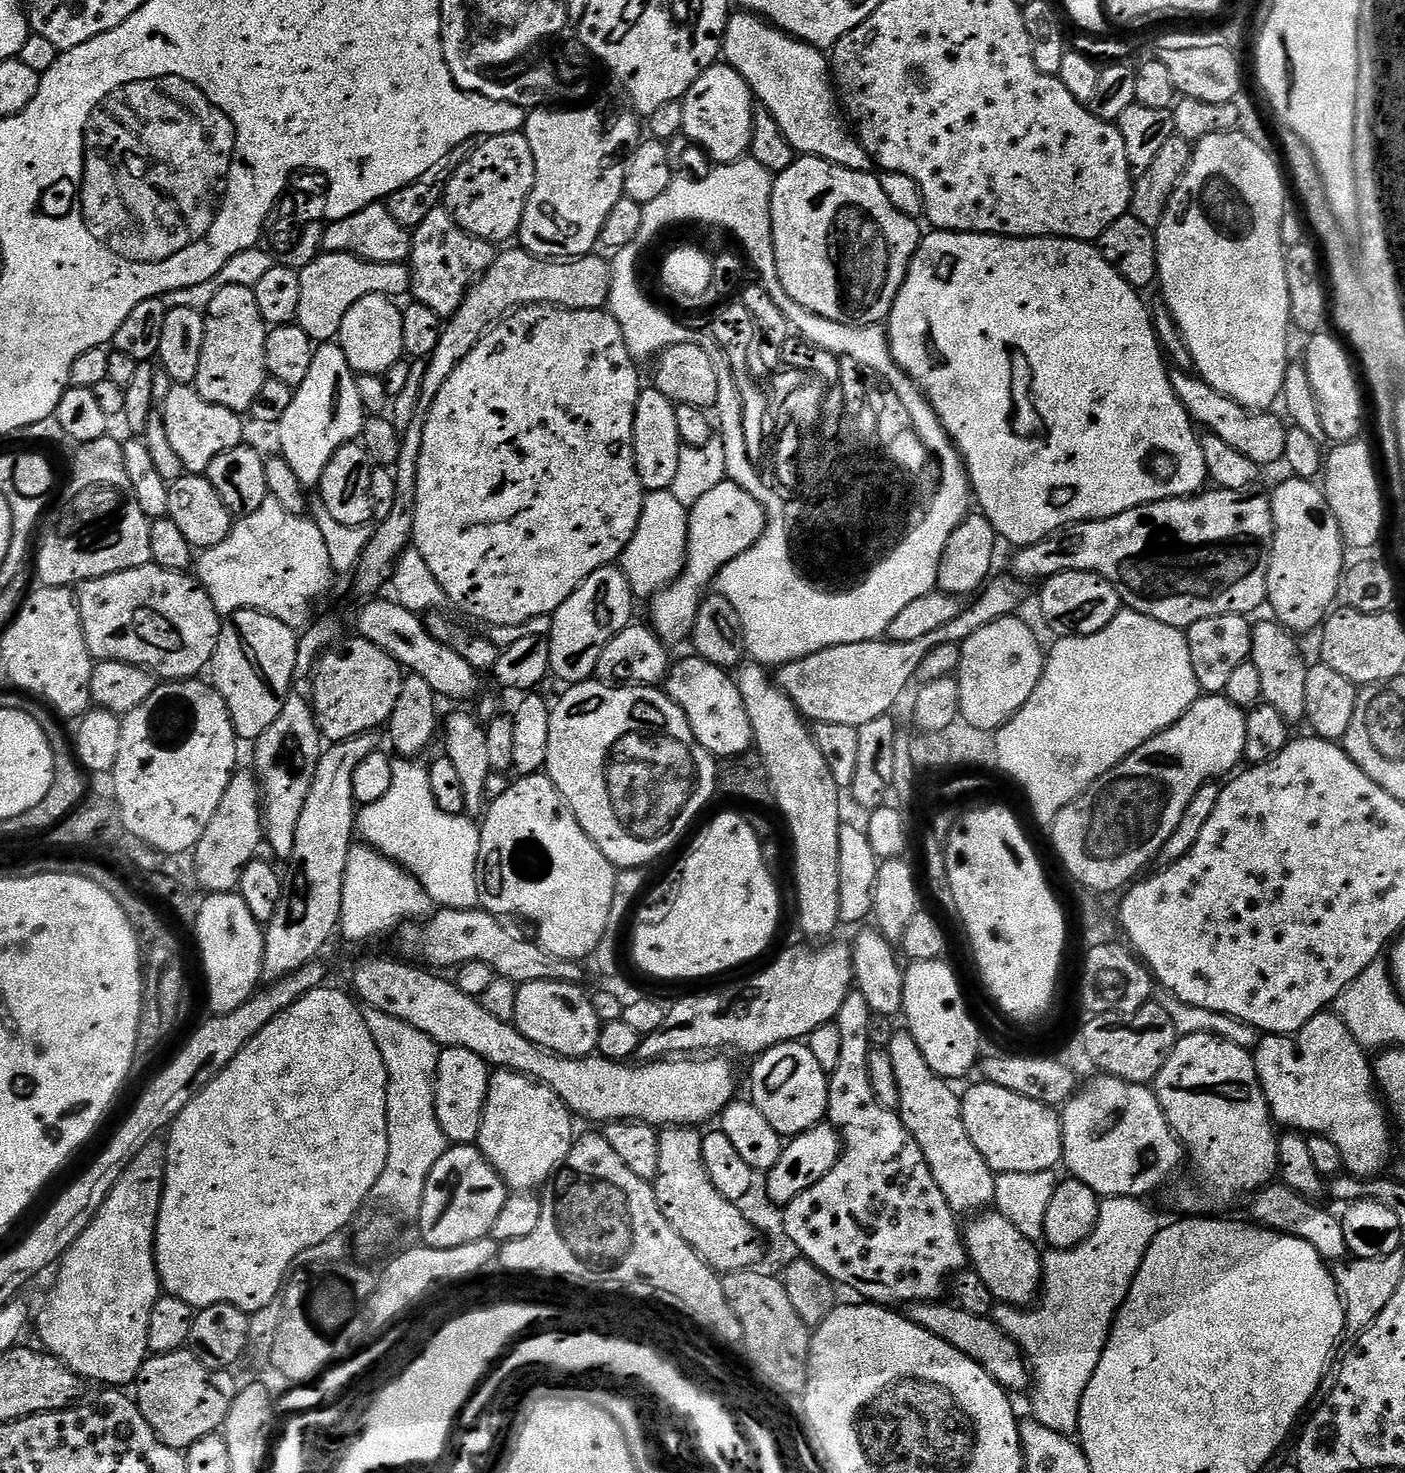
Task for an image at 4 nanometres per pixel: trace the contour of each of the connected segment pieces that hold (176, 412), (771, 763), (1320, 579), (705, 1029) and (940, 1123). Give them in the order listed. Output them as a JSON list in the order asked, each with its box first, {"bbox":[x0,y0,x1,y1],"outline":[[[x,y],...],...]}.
[{"bbox":[162,383,245,473],"outline":[[[173,383],[171,387],[164,396],[162,407],[166,435],[170,437],[178,458],[182,458],[185,473],[207,473],[210,462],[214,462],[218,454],[226,454],[226,450],[234,450],[234,446],[245,443],[241,413],[226,410],[226,406],[218,406],[214,402],[206,402],[206,398],[202,398],[202,394],[198,394],[191,384]]]},{"bbox":[734,662,842,938],"outline":[[[744,662],[735,669],[734,679],[738,690],[742,694],[742,702],[744,703],[744,714],[750,718],[750,726],[752,727],[752,738],[754,741],[755,751],[760,753],[762,762],[768,771],[768,777],[772,783],[774,793],[774,804],[784,811],[784,816],[788,819],[788,828],[792,831],[792,848],[796,851],[796,904],[800,907],[800,928],[808,936],[824,936],[820,938],[828,938],[836,927],[841,927],[840,907],[838,906],[838,834],[840,833],[840,825],[842,817],[840,817],[840,796],[842,790],[834,782],[834,774],[830,774],[830,766],[826,766],[826,758],[822,758],[822,750],[818,750],[816,741],[812,739],[812,728],[806,723],[800,711],[794,706],[794,702],[786,693],[776,685],[775,679],[768,676],[769,669],[763,664],[755,662]]]},{"bbox":[1267,478,1346,632],"outline":[[[1287,478],[1270,492],[1272,502],[1272,557],[1268,567],[1267,607],[1289,632],[1319,629],[1342,588],[1346,571],[1346,545],[1338,522],[1324,497],[1324,489],[1311,480]]]},{"bbox":[639,942,854,1062],"outline":[[[824,942],[821,948],[788,948],[765,972],[760,972],[753,978],[749,984],[744,984],[737,990],[736,996],[727,996],[724,992],[708,992],[705,996],[684,996],[677,1002],[673,1008],[669,1007],[664,1014],[664,1021],[658,1030],[654,1030],[654,1034],[643,1037],[640,1041],[639,1059],[644,1062],[653,1062],[663,1060],[665,1058],[675,1057],[677,1054],[716,1054],[719,1048],[733,1048],[736,1052],[745,1052],[749,1058],[755,1058],[762,1052],[775,1044],[787,1044],[789,1042],[803,1041],[814,1030],[818,1030],[818,1026],[823,1024],[831,1024],[836,1019],[838,1010],[842,1010],[842,1002],[846,1002],[848,993],[853,991],[854,981],[852,978],[852,950],[847,943],[845,944],[828,944],[832,942]]]},{"bbox":[887,1030,997,1214],"outline":[[[907,1030],[896,1031],[887,1049],[898,1078],[900,1117],[914,1142],[922,1146],[922,1154],[930,1166],[930,1174],[934,1174],[934,1182],[938,1182],[938,1190],[946,1194],[946,1202],[957,1214],[980,1214],[991,1209],[997,1173],[992,1171],[986,1158],[978,1154],[978,1146],[970,1142],[970,1134],[966,1134],[966,1122],[962,1122],[960,1109],[961,1097],[958,1092],[956,1096],[952,1089],[955,1087],[930,1070],[926,1058],[922,1058],[922,1050],[918,1050],[918,1042],[914,1042]]]}]

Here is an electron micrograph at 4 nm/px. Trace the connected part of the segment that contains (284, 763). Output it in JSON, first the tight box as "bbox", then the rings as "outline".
{"bbox":[254,690,322,862],"outline":[[[299,690],[289,692],[286,702],[282,706],[282,714],[278,714],[277,720],[270,726],[270,730],[266,730],[266,734],[262,734],[254,741],[254,748],[256,748],[256,768],[254,767],[254,775],[260,785],[262,793],[262,823],[264,825],[264,839],[267,847],[272,847],[272,852],[277,856],[277,861],[284,860],[284,862],[291,861],[292,851],[294,850],[294,830],[298,826],[298,818],[302,814],[302,806],[306,806],[306,794],[310,794],[310,786],[314,782],[314,770],[318,770],[318,762],[320,761],[320,753],[322,751],[322,737],[320,734],[320,727],[316,725],[316,713],[312,711],[312,701],[307,695],[304,696]]]}

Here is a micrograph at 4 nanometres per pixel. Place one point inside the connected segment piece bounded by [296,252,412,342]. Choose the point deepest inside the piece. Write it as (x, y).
(332, 283)

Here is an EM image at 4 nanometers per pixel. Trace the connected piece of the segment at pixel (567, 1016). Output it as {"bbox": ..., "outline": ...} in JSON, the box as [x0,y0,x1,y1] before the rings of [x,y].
{"bbox":[514,980,600,1058],"outline":[[[539,980],[538,982],[526,982],[525,984],[521,984],[518,987],[518,1006],[514,1006],[514,1014],[515,1018],[515,1026],[516,1029],[521,1032],[521,1034],[527,1038],[531,1044],[537,1044],[539,1048],[543,1048],[546,1052],[551,1052],[558,1056],[570,1056],[573,1058],[583,1058],[586,1056],[591,1056],[596,1052],[596,1043],[598,1042],[598,1034],[600,1033],[600,1019],[598,1018],[598,1014],[594,1014],[594,1006],[592,1005],[591,995],[586,991],[583,992],[583,987],[577,986],[575,984],[563,984],[562,982],[558,982],[557,980]]]}

